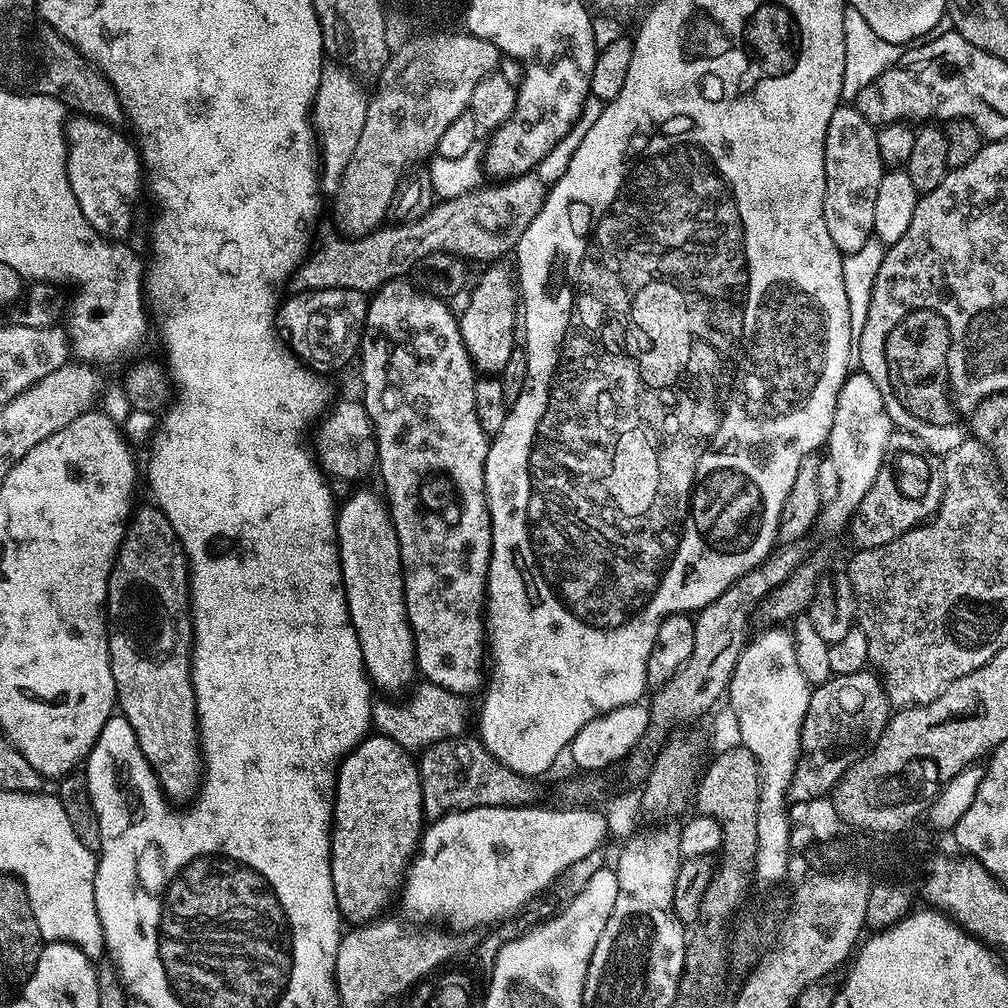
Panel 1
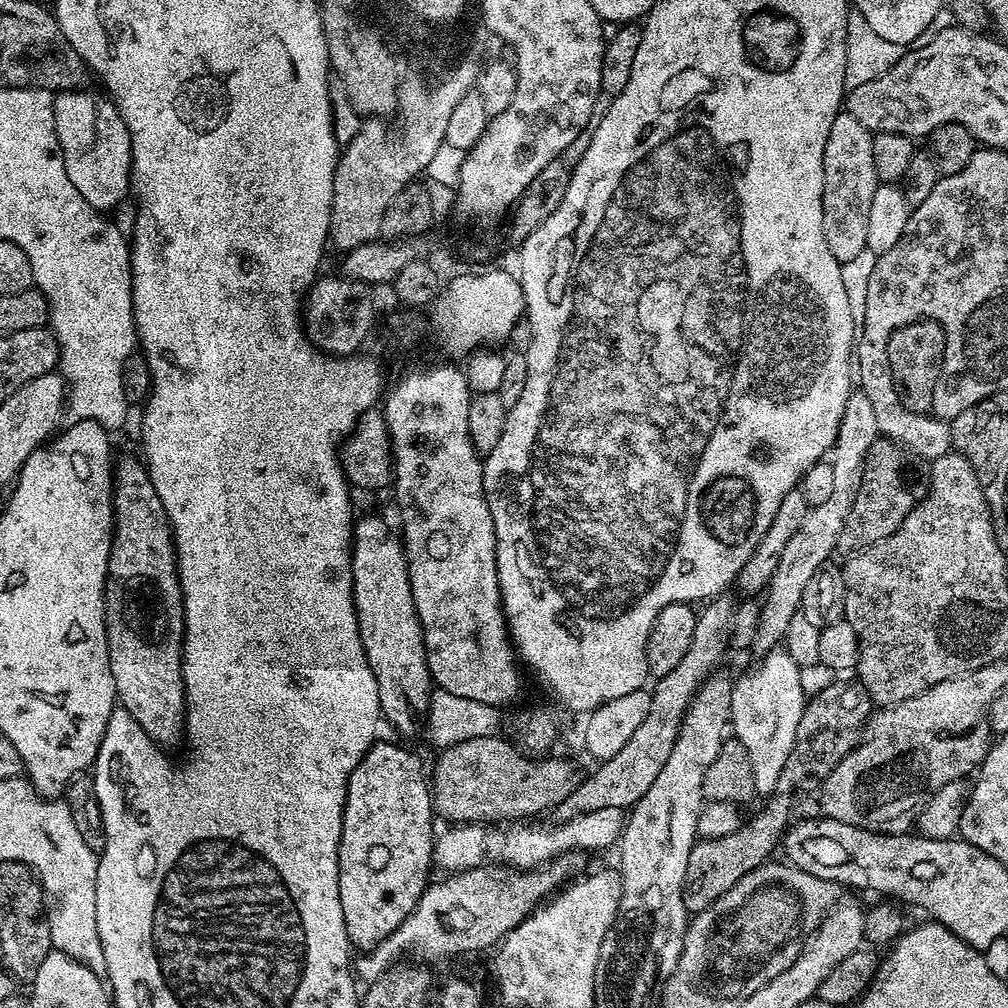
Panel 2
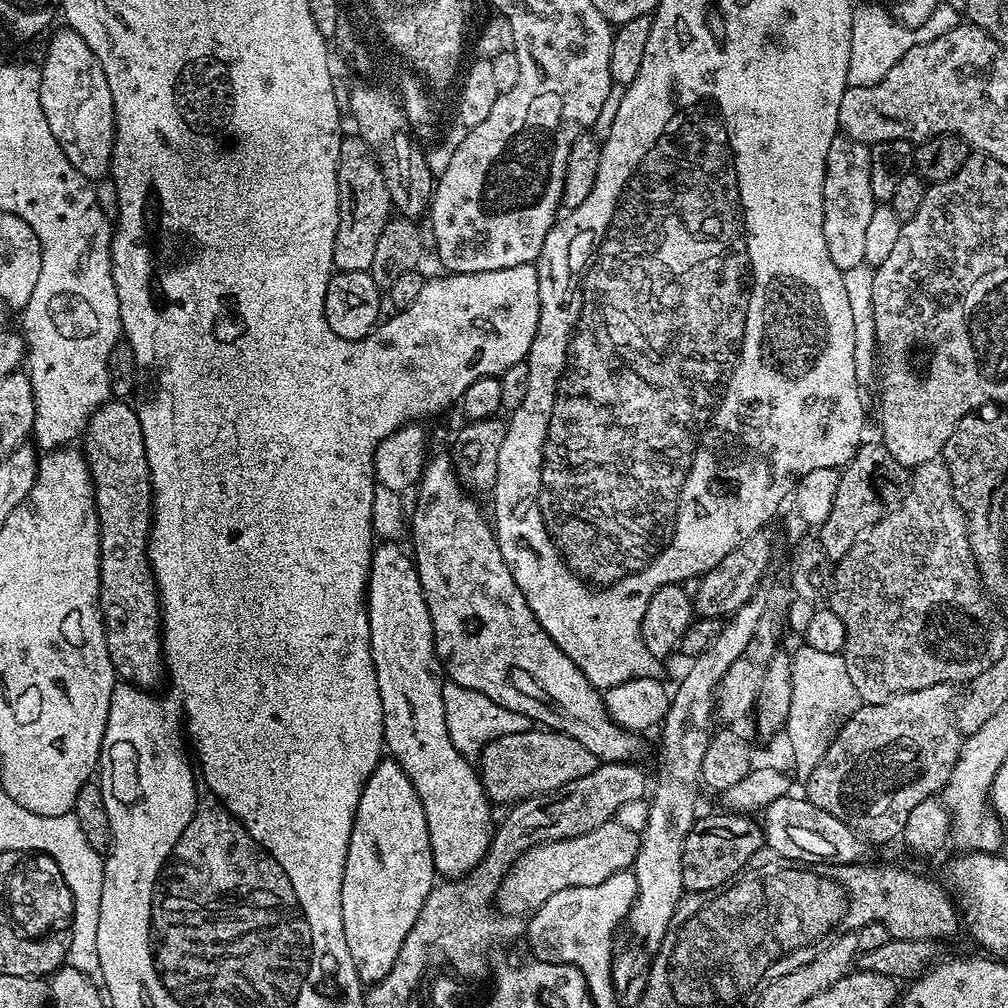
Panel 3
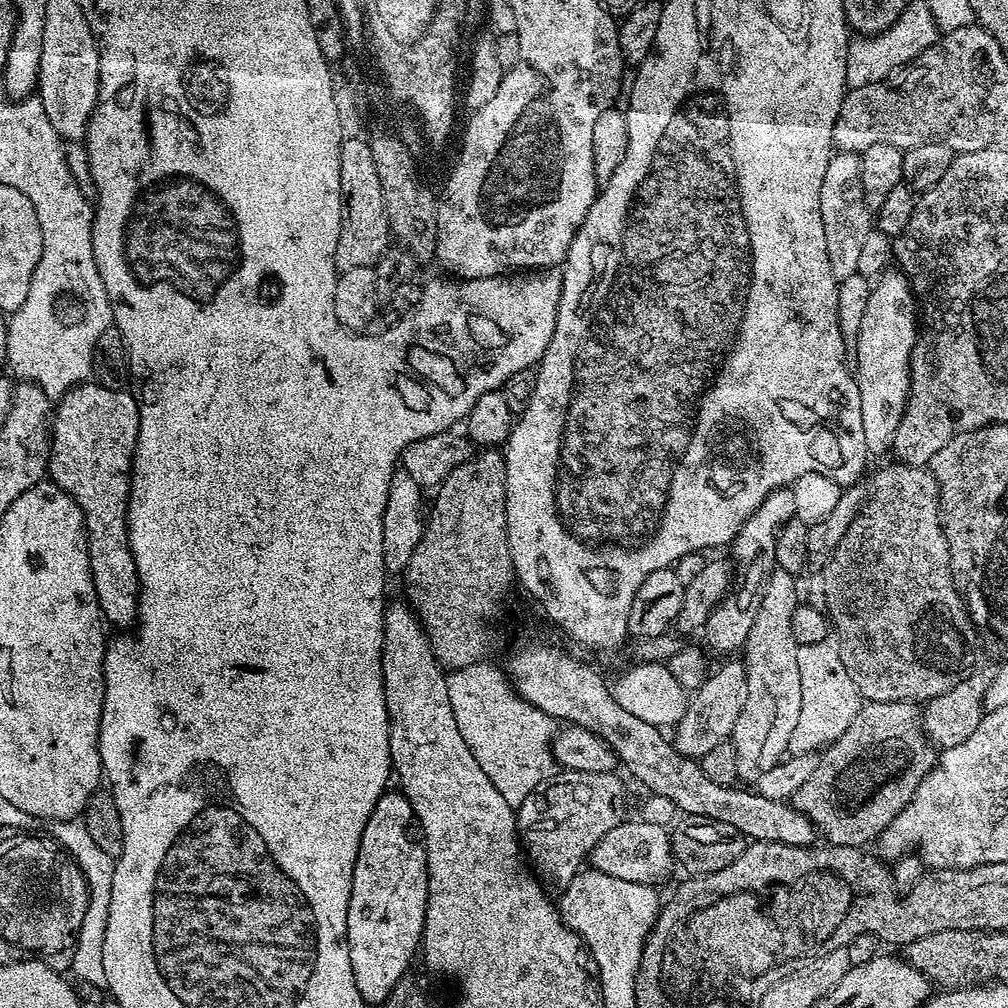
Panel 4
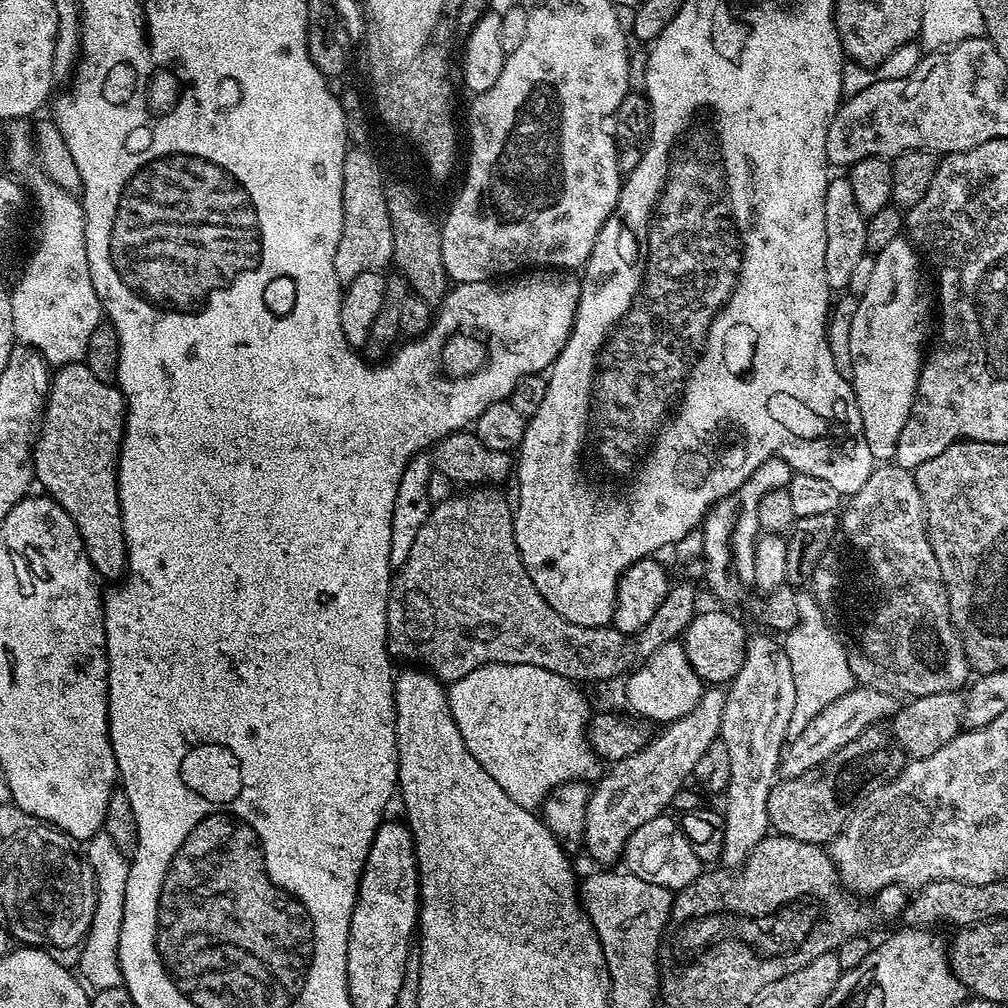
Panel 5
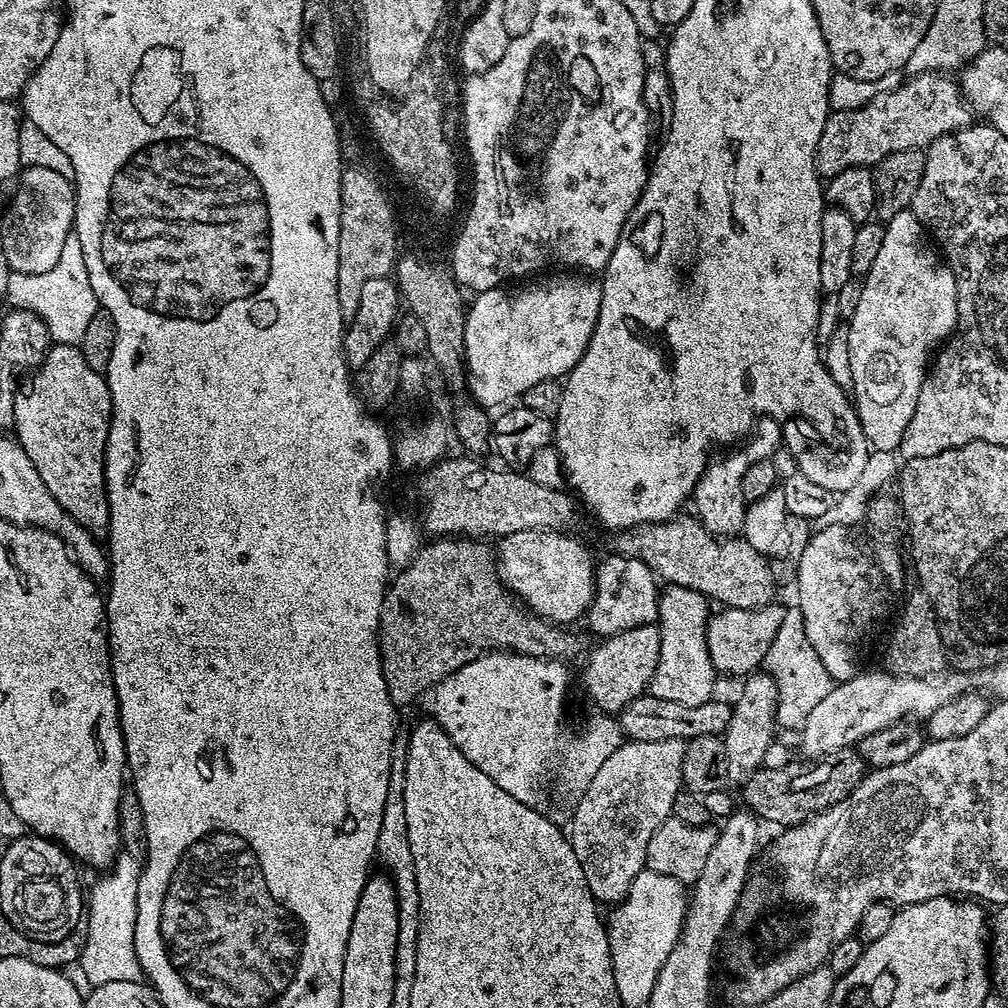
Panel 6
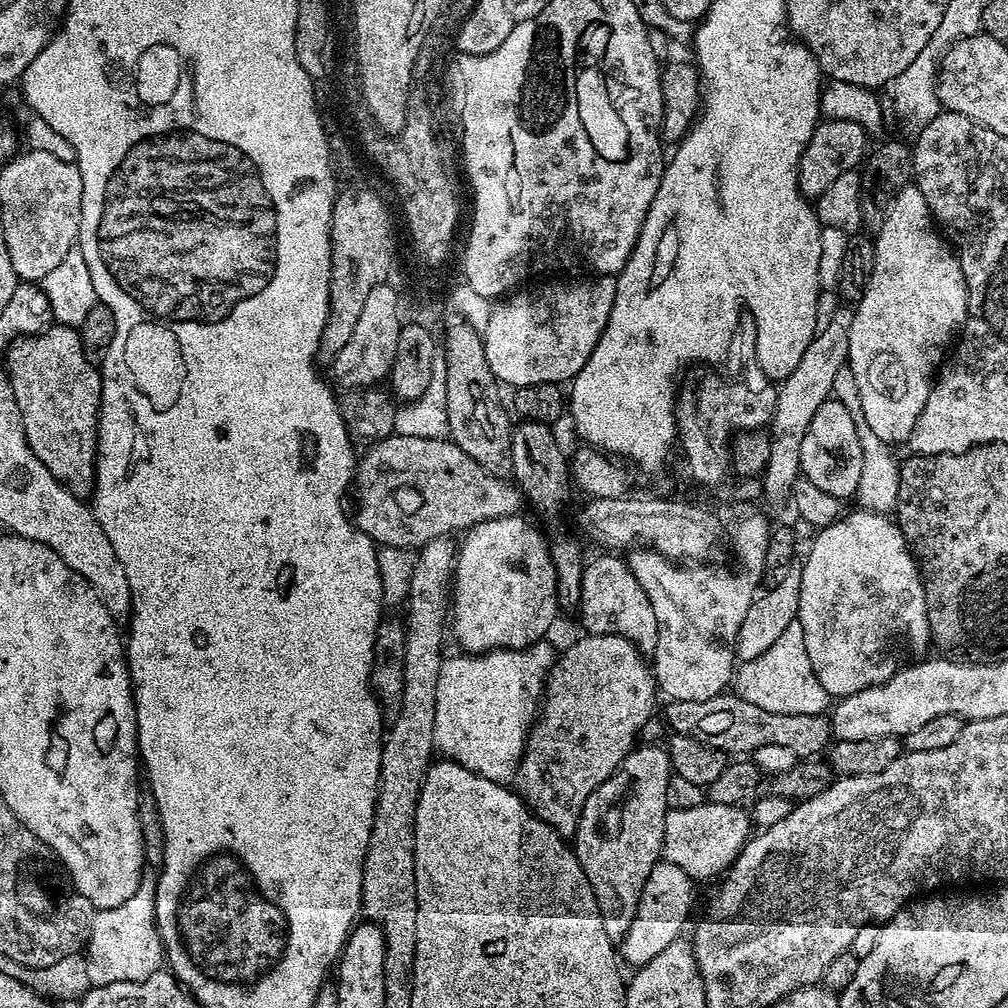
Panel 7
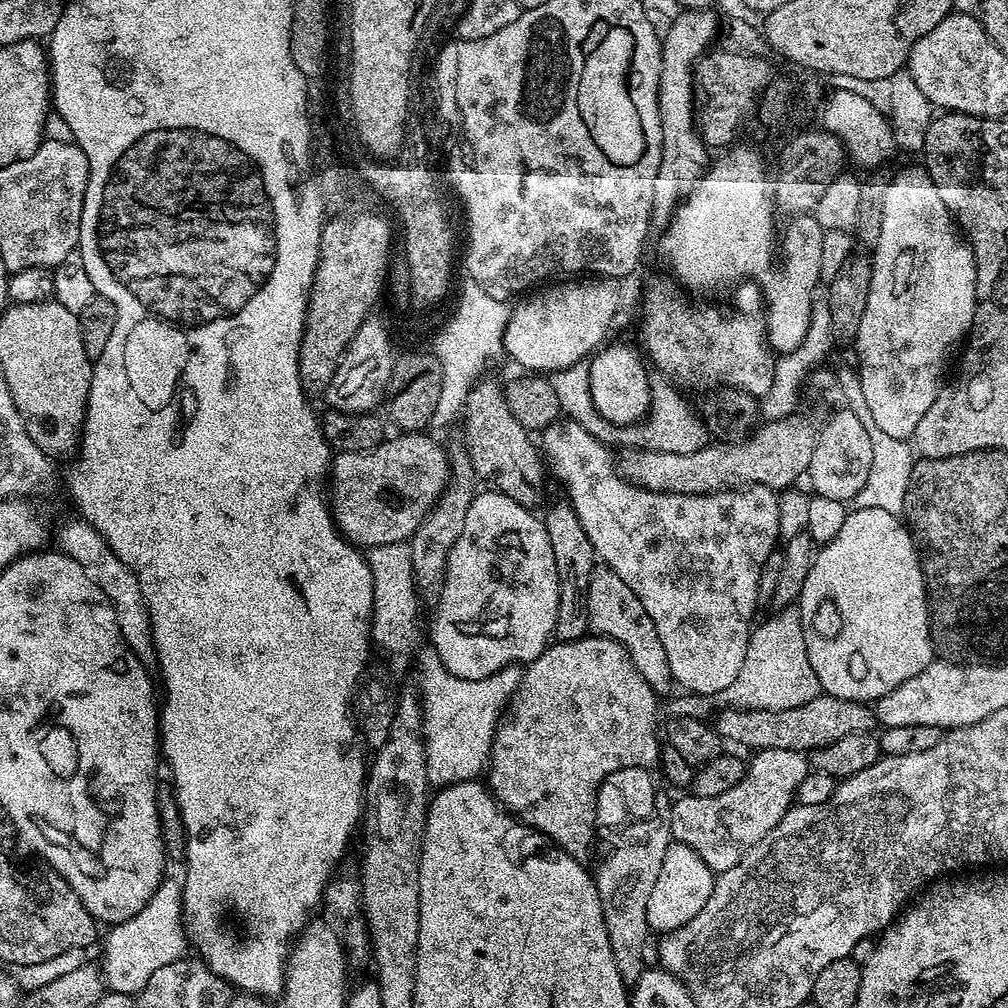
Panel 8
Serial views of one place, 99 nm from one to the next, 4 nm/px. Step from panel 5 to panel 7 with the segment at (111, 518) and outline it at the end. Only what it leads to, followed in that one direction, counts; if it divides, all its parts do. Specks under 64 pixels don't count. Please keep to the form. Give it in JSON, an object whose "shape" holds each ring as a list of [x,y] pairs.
{"shape":[[[53,323],[44,332],[22,336],[6,349],[8,380],[22,414],[30,450],[74,495],[93,495],[96,479],[96,439],[100,425],[102,382],[99,367],[86,362],[82,338],[75,327]]]}

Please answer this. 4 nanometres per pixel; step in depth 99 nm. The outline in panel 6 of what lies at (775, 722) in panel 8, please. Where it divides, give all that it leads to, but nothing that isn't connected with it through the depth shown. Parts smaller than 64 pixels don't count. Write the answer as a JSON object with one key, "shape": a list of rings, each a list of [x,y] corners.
{"shape":[[[645,694],[634,698],[618,713],[618,727],[628,740],[638,742],[662,742],[663,740],[693,740],[695,736],[720,736],[732,721],[729,701],[713,698],[698,706],[682,706],[682,702],[666,702]]]}

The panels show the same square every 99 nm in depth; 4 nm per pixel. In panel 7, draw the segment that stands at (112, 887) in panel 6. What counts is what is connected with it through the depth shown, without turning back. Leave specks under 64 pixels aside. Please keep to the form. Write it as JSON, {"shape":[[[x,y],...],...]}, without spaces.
{"shape":[[[147,780],[139,784],[139,820],[143,830],[144,868],[138,890],[122,906],[99,909],[92,918],[92,933],[86,955],[92,987],[110,982],[138,982],[154,970],[154,930],[156,929],[156,898],[160,868],[165,862],[165,835],[158,814],[154,792]]]}

